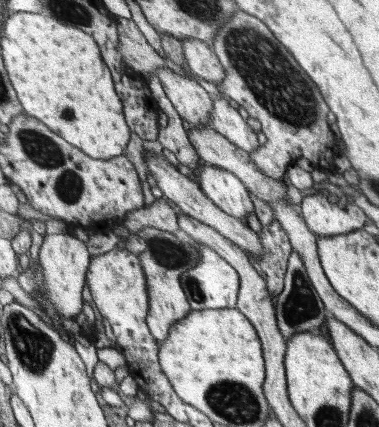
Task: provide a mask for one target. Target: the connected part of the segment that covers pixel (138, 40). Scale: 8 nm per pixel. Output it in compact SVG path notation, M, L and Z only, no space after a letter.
M116 17L120 32L120 48L127 64L130 64L138 73L158 74L160 68L166 68L165 58L147 42L145 34L139 30L135 20Z

